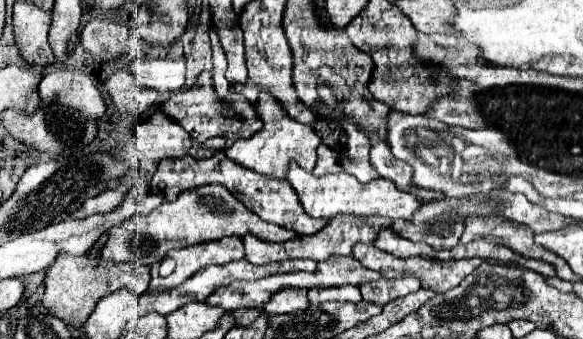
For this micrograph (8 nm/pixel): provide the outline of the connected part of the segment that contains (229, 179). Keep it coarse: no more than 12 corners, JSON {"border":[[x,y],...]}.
{"border":[[222,151],[164,159],[152,191],[220,183],[260,219],[314,233],[286,179],[262,179]]}

